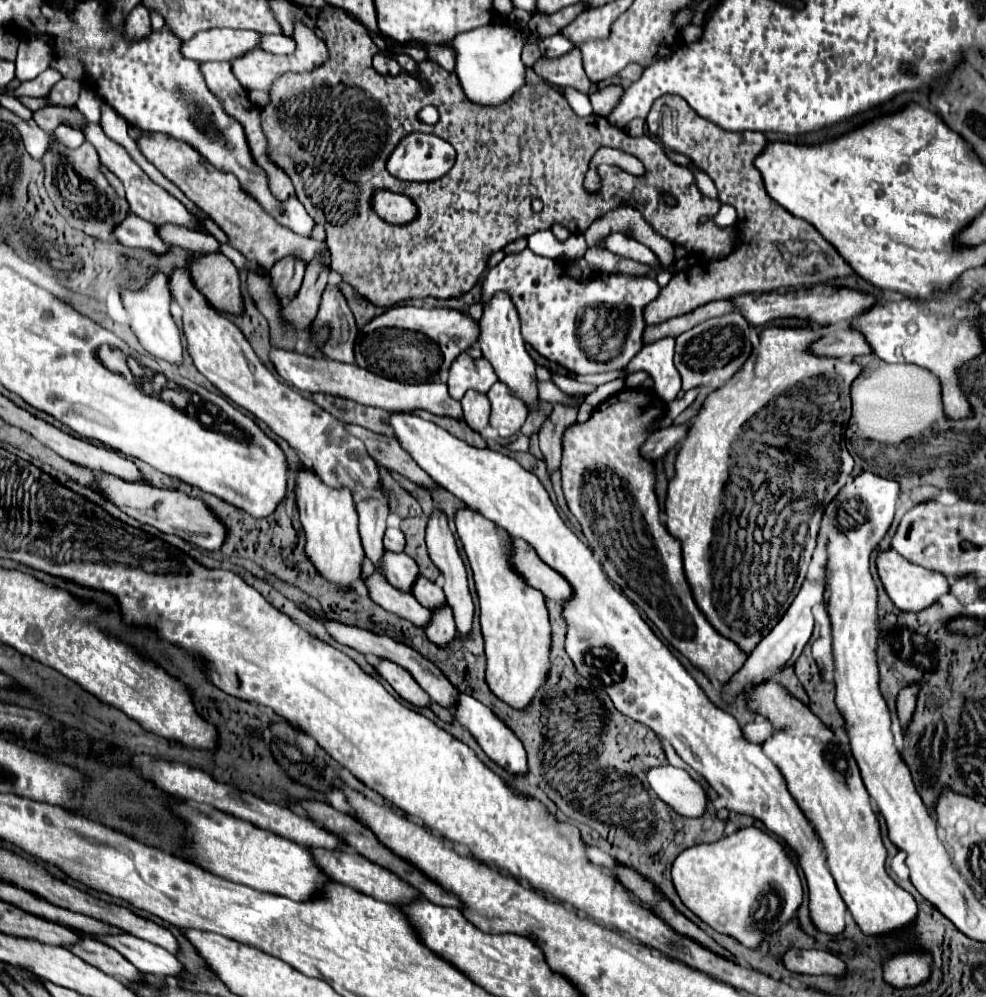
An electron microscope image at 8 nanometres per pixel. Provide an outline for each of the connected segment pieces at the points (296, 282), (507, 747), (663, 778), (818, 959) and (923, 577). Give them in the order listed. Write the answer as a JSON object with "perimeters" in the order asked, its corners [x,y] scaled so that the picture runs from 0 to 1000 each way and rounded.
{"perimeters":[[[[285,262],[279,270],[275,270],[275,288],[283,304],[301,298],[307,284],[307,274],[309,266],[303,266],[303,262]]],[[[466,697],[466,715],[459,715],[459,719],[463,721],[466,727],[470,727],[488,747],[488,751],[494,755],[494,759],[504,765],[506,769],[510,769],[516,775],[522,775],[524,779],[534,779],[537,771],[534,771],[534,759],[532,759],[532,751],[528,747],[528,743],[514,731],[514,727],[510,727],[510,723],[506,723],[506,719],[502,719],[502,715],[498,715],[498,711],[494,711],[490,705],[482,703],[480,699],[474,697]]],[[[658,769],[654,773],[656,785],[664,797],[681,809],[687,817],[697,821],[707,821],[715,817],[717,811],[717,793],[701,781],[695,771],[687,769]]],[[[800,950],[792,960],[796,972],[812,978],[855,978],[857,968],[839,954],[806,952]]],[[[906,551],[891,553],[887,567],[889,567],[889,577],[896,585],[898,595],[914,613],[934,613],[936,609],[942,609],[946,603],[950,603],[954,597],[962,593],[962,585],[952,573],[942,573],[934,567],[928,567],[918,559],[914,559],[912,555],[908,555]]]]}

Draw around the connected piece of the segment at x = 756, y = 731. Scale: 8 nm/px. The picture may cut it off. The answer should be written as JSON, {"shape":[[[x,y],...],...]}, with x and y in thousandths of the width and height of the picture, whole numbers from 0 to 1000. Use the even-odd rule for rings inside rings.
{"shape":[[[766,721],[764,725],[758,725],[752,729],[752,735],[758,743],[774,747],[782,737],[784,737],[784,727],[776,721]]]}

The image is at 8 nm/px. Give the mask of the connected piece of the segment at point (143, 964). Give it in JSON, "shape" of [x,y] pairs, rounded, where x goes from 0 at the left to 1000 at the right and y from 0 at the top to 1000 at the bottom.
{"shape":[[[131,936],[96,938],[96,942],[115,950],[117,954],[121,954],[131,966],[135,966],[145,976],[175,980],[186,974],[186,968],[173,956],[169,956],[165,950],[145,944],[137,938],[131,938]]]}

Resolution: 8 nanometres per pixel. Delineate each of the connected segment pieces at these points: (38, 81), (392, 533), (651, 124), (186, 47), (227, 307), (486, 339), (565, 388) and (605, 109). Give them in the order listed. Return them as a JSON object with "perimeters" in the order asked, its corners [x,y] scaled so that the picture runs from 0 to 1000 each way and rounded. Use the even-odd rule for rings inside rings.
{"perimeters":[[[[48,69],[48,71],[40,73],[35,79],[23,81],[23,83],[19,85],[19,89],[11,91],[11,95],[15,95],[15,97],[27,95],[27,97],[38,97],[38,99],[50,99],[50,93],[52,93],[54,85],[56,85],[60,79],[62,79],[60,71]]],[[[395,529],[395,531],[390,533],[388,547],[390,547],[390,553],[397,553],[397,555],[409,553],[409,549],[411,549],[411,537],[409,537],[409,533]]],[[[670,99],[660,107],[660,113],[656,115],[656,129],[662,135],[668,135],[668,127],[670,127]]],[[[210,29],[200,33],[196,39],[186,41],[184,55],[200,63],[234,61],[234,57],[242,57],[242,53],[261,47],[263,37],[263,33],[244,29]]],[[[228,256],[198,258],[194,274],[198,278],[200,292],[212,302],[216,310],[232,316],[248,314],[242,290],[242,274]]],[[[502,298],[494,310],[490,310],[490,318],[486,322],[486,348],[490,352],[490,358],[500,366],[504,378],[508,384],[512,384],[520,398],[528,400],[537,412],[547,408],[547,388],[543,378],[543,364],[532,352],[532,342],[526,334],[526,316],[522,314],[522,306],[518,306],[516,298]]],[[[561,376],[561,382],[563,382],[563,386],[565,386],[571,394],[575,394],[576,396],[591,394],[595,397],[604,390],[603,386],[587,384],[587,382],[581,382],[581,380],[577,380],[577,378],[569,378],[569,376]]],[[[616,85],[614,89],[610,89],[608,93],[601,93],[597,99],[601,103],[601,109],[605,115],[614,115],[620,111],[620,107],[624,107],[624,103],[628,101],[628,93],[632,93],[632,89],[628,85]]]]}

